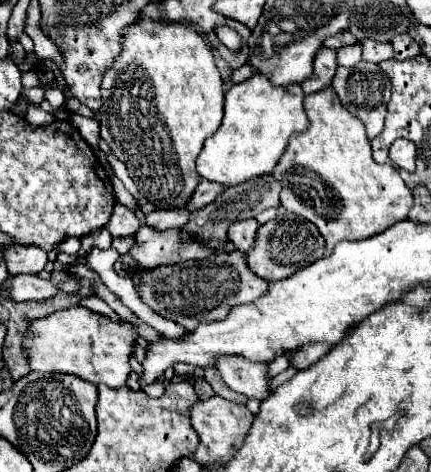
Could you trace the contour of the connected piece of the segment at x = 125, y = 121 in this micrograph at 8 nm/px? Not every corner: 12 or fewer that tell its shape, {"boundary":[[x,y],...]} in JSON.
{"boundary":[[137,18],[101,138],[141,196],[185,208],[223,120],[203,36]]}

